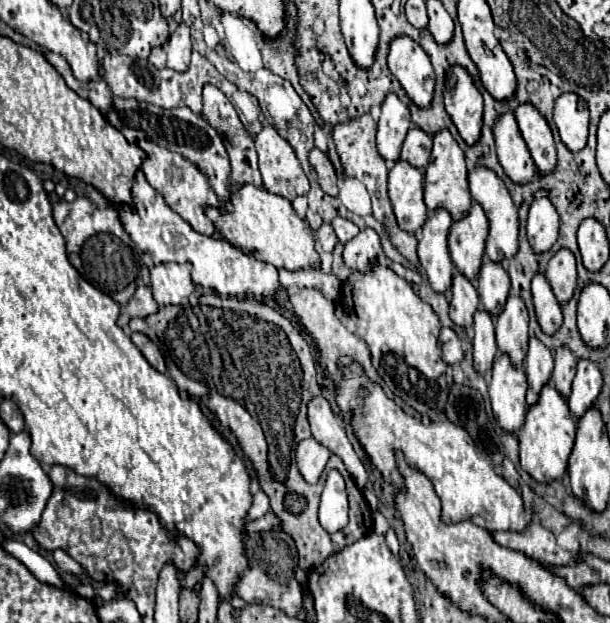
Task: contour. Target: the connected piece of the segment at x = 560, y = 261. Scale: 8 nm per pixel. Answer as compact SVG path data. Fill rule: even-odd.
M561 248L551 258L545 278L551 284L559 306L567 304L573 298L573 290L577 286L577 270L575 270L575 256L571 254L571 250Z

